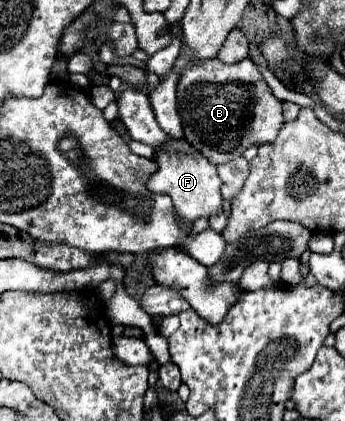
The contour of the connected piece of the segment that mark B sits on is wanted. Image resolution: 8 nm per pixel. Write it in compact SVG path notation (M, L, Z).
M217 57L189 63L177 81L177 105L185 139L215 167L241 157L251 145L275 141L281 125L281 101L275 99L251 59L225 65Z

